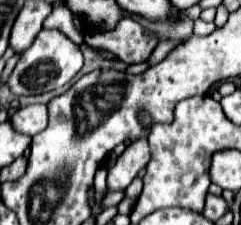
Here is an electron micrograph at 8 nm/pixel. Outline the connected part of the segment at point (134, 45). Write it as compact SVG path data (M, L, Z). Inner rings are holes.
M131 18L119 20L113 30L87 32L85 42L95 48L103 48L111 52L129 64L145 62L153 52L153 48L157 46L157 38L147 34L141 28L141 24L137 24Z

